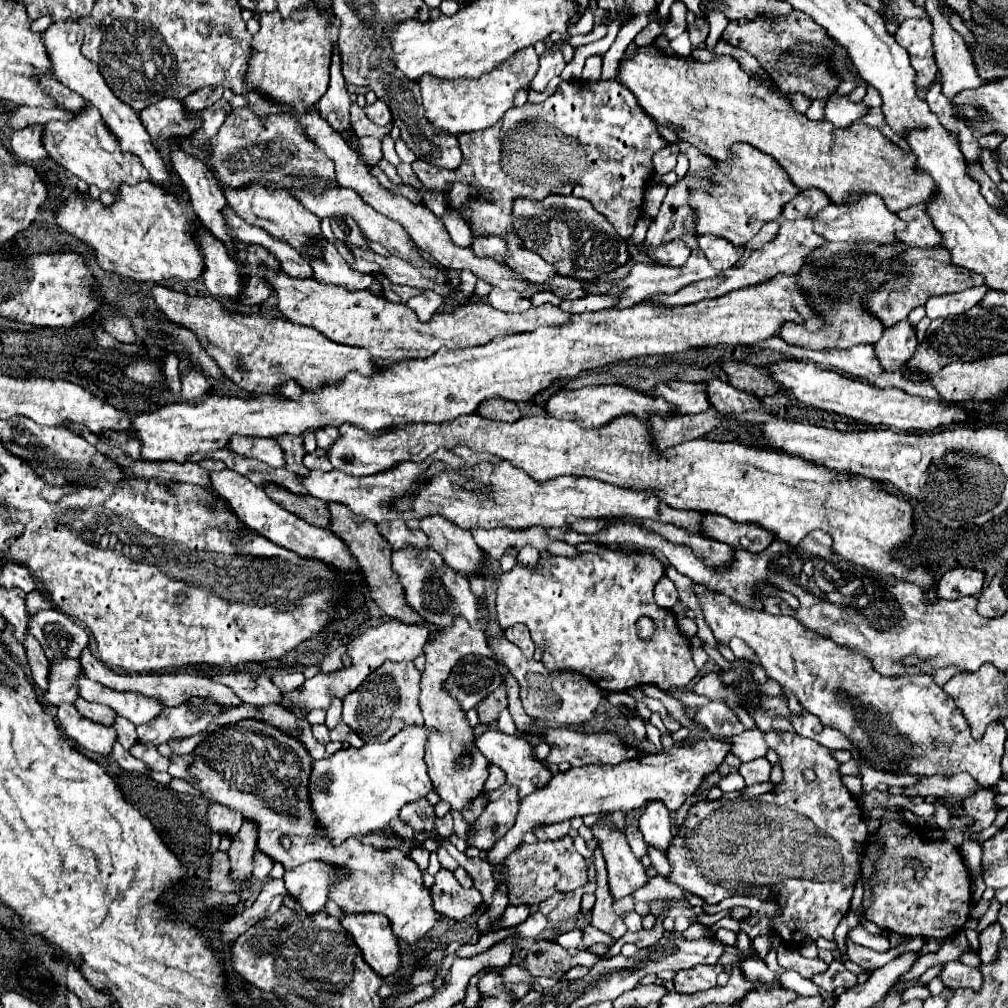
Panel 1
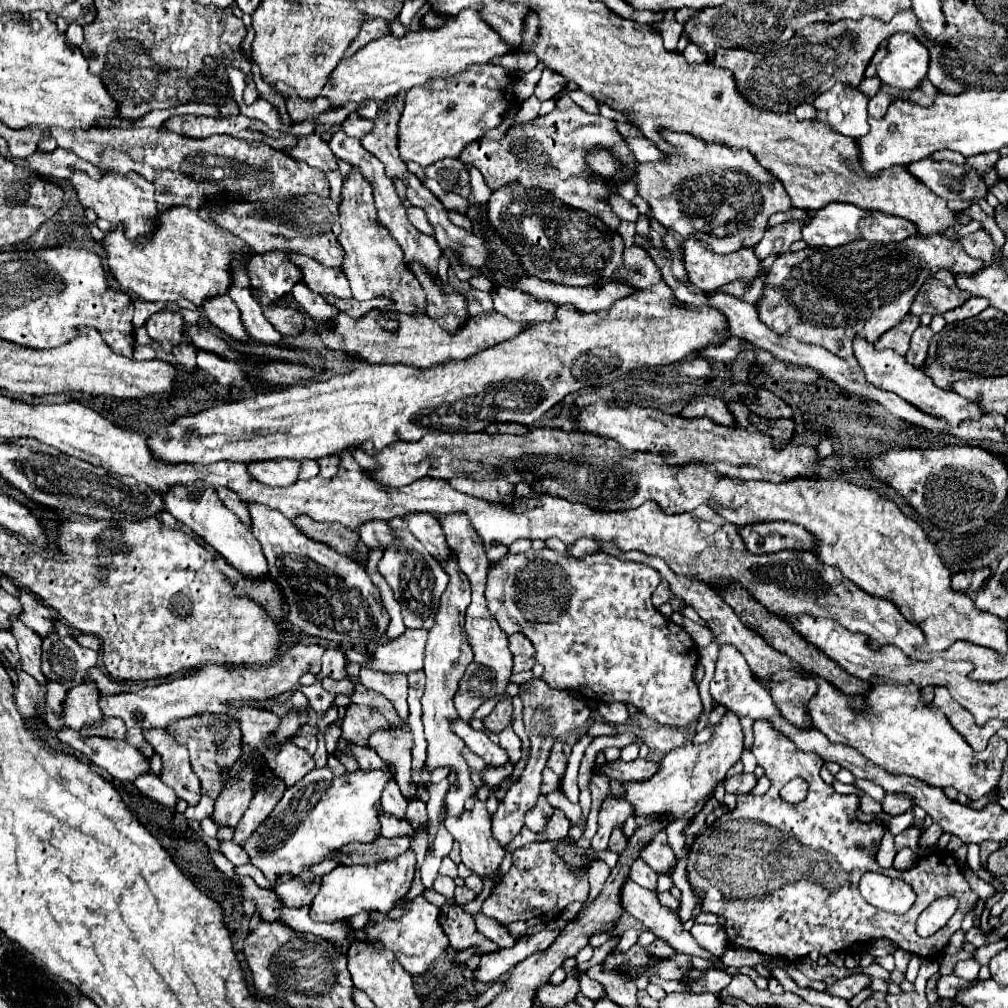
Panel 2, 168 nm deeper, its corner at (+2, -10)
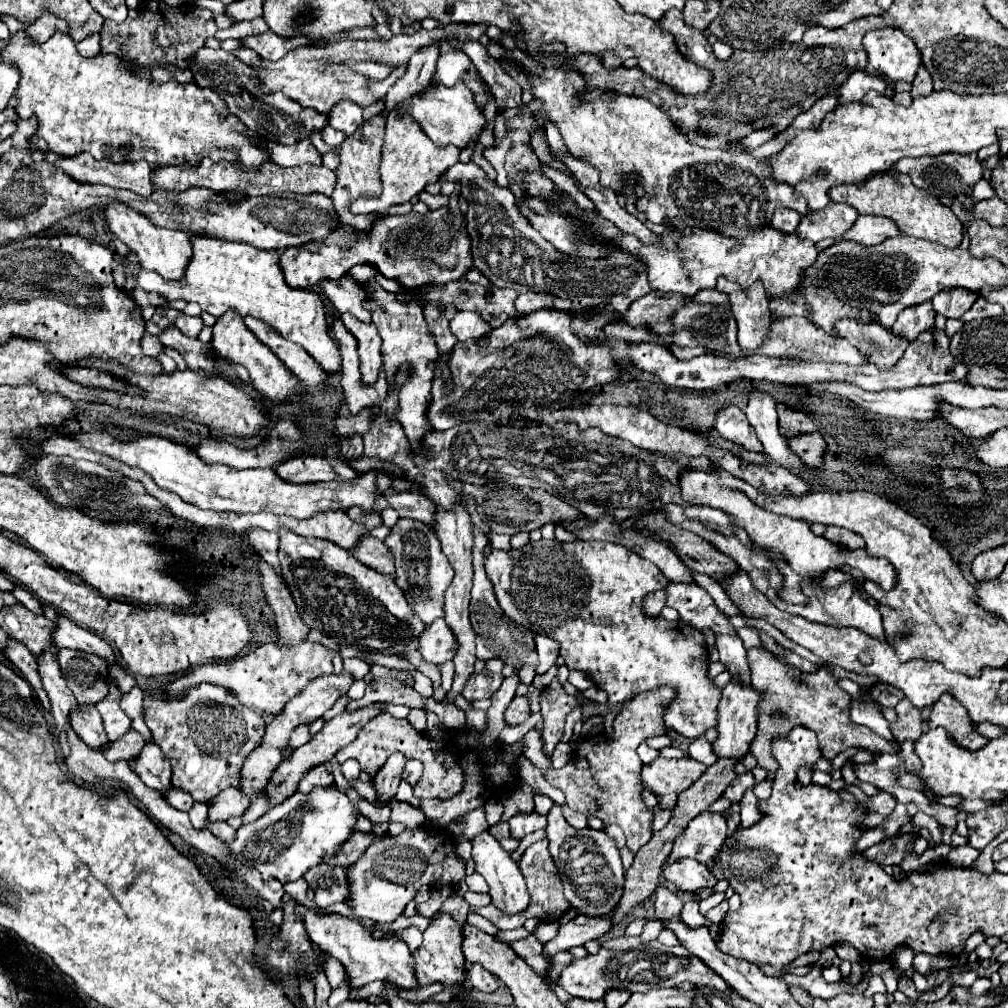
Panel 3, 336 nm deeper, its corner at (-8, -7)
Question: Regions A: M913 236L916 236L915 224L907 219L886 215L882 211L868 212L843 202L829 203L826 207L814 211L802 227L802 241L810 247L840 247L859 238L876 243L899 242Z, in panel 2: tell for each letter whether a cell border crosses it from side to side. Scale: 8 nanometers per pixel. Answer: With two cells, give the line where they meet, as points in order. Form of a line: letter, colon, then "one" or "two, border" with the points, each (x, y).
A: two, border (867, 211), (866, 215), (857, 225), (860, 237)

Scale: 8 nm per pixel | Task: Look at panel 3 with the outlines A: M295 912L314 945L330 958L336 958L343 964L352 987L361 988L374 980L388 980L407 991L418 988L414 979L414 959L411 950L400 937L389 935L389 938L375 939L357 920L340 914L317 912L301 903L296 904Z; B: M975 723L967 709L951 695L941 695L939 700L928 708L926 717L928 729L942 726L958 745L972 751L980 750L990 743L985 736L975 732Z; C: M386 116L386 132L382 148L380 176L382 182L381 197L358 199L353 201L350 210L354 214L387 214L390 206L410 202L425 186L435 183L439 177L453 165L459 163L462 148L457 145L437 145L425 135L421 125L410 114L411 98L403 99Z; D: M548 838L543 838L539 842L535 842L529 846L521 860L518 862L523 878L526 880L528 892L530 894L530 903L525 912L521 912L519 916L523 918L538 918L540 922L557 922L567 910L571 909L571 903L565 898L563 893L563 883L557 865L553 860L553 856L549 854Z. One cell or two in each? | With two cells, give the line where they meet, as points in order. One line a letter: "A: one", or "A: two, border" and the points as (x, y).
A: one
B: one
C: one
D: one

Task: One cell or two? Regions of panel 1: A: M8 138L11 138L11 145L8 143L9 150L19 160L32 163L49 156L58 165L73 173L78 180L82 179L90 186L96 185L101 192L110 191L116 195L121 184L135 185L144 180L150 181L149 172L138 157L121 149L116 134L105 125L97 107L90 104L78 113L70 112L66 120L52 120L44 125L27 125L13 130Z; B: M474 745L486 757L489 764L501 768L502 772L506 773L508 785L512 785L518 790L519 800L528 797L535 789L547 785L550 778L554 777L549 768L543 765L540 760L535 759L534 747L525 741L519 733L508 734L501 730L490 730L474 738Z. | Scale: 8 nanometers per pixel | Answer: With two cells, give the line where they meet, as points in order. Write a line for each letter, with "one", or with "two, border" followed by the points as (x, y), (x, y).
A: two, border (44, 125), (41, 132), (41, 142), (48, 155)
B: one

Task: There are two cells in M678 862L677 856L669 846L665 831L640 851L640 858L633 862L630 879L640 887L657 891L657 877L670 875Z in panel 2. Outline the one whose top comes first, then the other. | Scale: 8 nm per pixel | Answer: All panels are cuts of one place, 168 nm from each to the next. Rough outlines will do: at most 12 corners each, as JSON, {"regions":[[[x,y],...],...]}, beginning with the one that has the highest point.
{"regions":[[[665,831],[640,851],[657,876],[670,875],[678,862]],[[643,859],[633,862],[630,879],[657,891],[657,873]]]}

